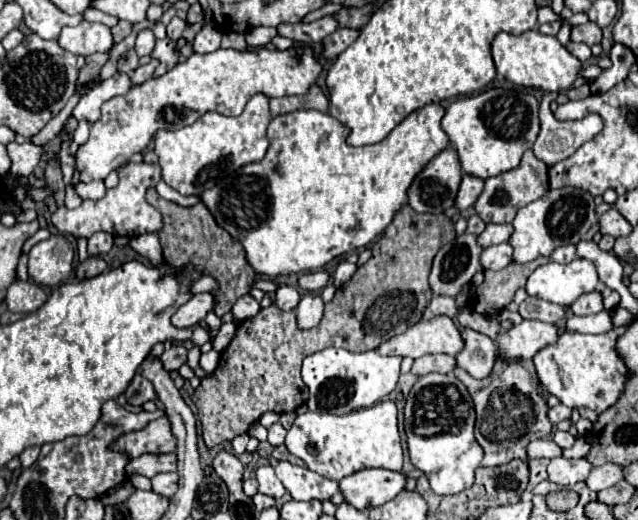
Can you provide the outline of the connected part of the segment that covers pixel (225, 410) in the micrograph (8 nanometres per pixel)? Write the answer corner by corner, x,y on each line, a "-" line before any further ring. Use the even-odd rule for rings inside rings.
403,205
395,213
393,221
389,223
389,227
381,235
381,239
373,245
371,259
365,265
357,267
355,275
335,291
335,297
325,305
321,323
313,329
307,329
307,331
297,329
295,311
281,311
275,305
269,305
269,307
261,309
255,317
241,321
237,325
235,337
221,353
219,367
211,375
203,377
201,385
191,395
191,401
197,407
197,417
203,425
205,445
215,447
215,445
223,443
225,439
231,441
237,435
247,433
247,429
255,421
259,421
259,417
267,411
287,413
287,411
295,411
297,407
301,407
307,401
307,387
301,379
303,357
307,357
315,351
321,351
325,347
343,347
353,353
377,349
387,339
401,335
403,331
413,327
421,319
427,303
431,301
431,289
427,283
427,275
431,269
431,259
437,253
437,249
441,247
439,237
445,237
447,233
453,235
449,225
451,225
451,221
445,215
419,215
419,213
411,211
411,207

